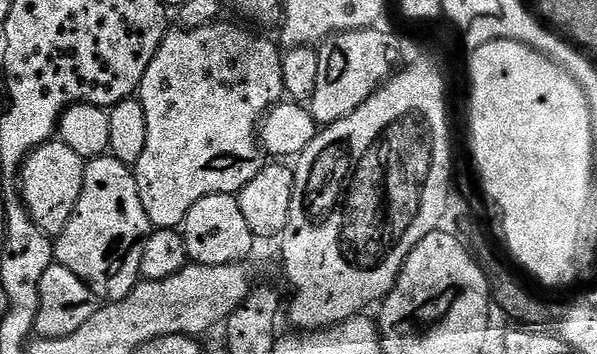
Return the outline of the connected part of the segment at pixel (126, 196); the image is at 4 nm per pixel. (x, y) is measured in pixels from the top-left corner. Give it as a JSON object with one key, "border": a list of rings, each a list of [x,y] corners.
{"border":[[[105,154],[87,161],[82,194],[70,222],[54,240],[54,256],[59,263],[83,277],[97,293],[120,300],[141,283],[142,250],[154,225],[142,206],[135,171],[117,156]]]}

